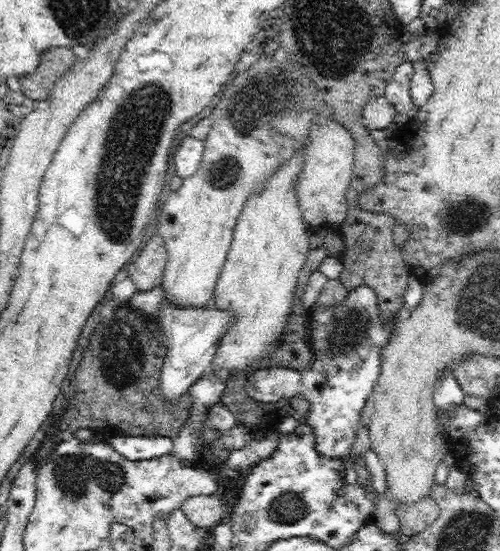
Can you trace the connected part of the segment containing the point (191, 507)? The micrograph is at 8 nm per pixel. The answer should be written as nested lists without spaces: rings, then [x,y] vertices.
[[[217,492],[189,497],[180,508],[198,528],[212,528],[226,515],[226,507]]]

